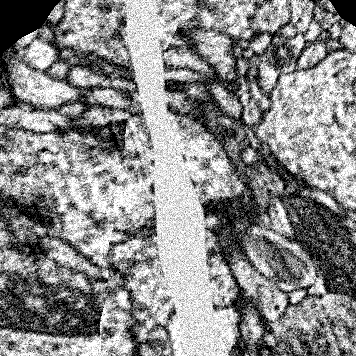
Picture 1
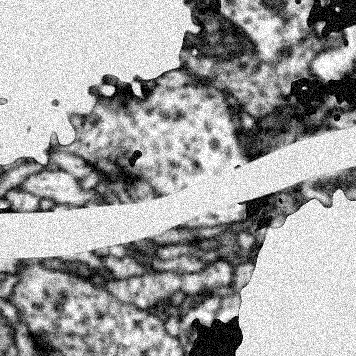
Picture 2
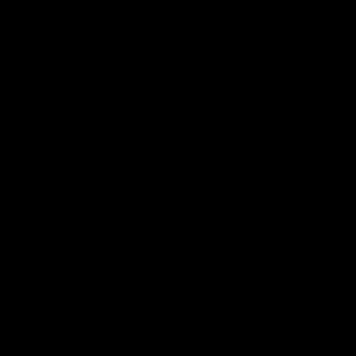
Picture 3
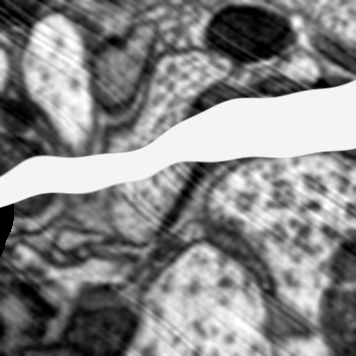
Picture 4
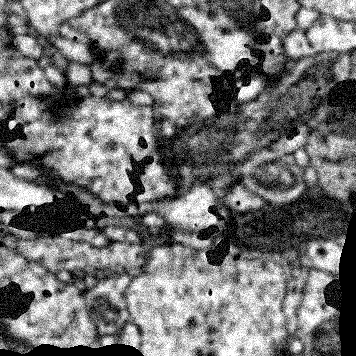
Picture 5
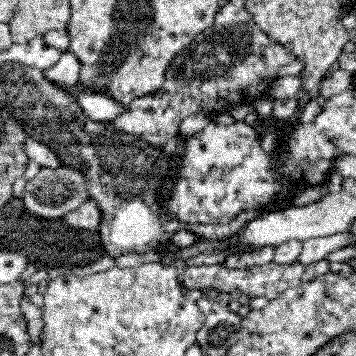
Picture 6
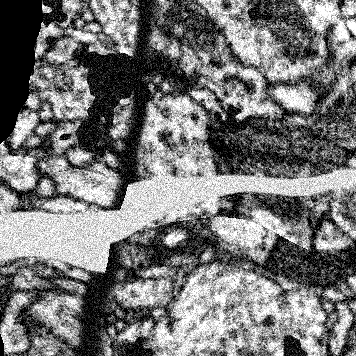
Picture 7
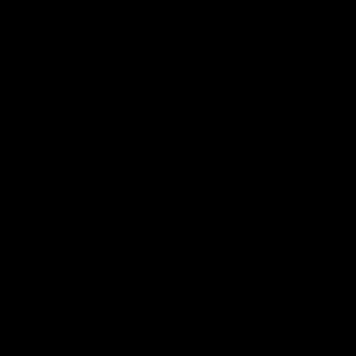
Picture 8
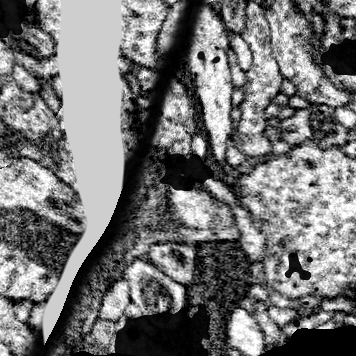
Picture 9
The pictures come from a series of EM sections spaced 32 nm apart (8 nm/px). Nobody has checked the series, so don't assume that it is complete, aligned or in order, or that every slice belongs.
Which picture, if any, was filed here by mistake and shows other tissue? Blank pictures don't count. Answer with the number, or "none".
4

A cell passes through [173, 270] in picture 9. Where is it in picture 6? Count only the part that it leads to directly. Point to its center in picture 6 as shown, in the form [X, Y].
[87, 217]

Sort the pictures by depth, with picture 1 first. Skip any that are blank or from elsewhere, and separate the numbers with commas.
1, 2, 5, 6, 7, 9

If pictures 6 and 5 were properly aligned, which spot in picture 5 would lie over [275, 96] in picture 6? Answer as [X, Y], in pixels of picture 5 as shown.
[90, 63]

